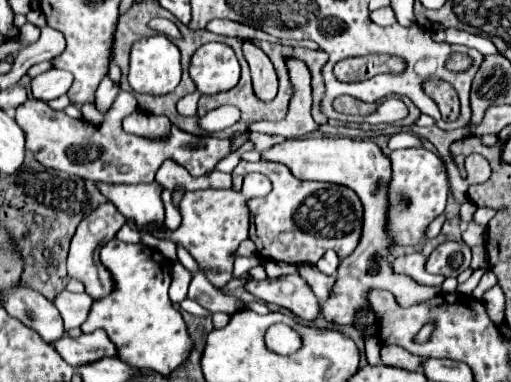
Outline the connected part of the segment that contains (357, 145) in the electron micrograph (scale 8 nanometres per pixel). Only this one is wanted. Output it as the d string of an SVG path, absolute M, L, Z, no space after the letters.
M322 137L322 139L288 139L262 153L262 159L288 165L296 177L302 181L326 181L346 185L358 193L364 205L364 229L360 245L352 255L342 259L338 269L338 281L332 289L328 301L322 303L322 317L334 325L352 325L354 313L360 307L366 307L364 295L368 289L386 289L394 293L398 305L410 307L414 303L432 299L440 293L440 287L420 285L408 275L394 273L390 267L390 247L392 237L388 235L388 185L392 179L392 165L388 155L368 139L346 139L346 137Z

